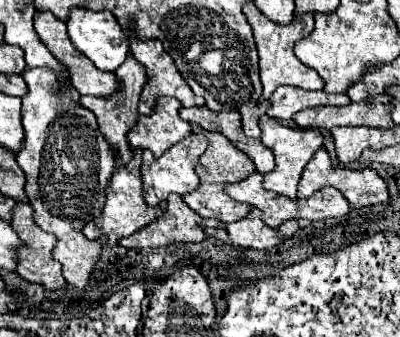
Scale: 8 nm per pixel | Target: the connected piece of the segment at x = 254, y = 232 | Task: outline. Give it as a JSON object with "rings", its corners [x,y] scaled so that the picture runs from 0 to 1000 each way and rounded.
{"rings":[[[628,617],[613,647],[563,665],[558,688],[548,688],[548,677],[518,677],[518,671],[503,671],[503,677],[513,682],[518,700],[553,706],[583,730],[678,742],[703,712],[728,706],[748,682],[748,665],[738,653],[713,653],[693,677],[678,677],[653,653],[653,629],[643,617]]]}

